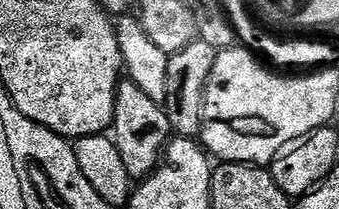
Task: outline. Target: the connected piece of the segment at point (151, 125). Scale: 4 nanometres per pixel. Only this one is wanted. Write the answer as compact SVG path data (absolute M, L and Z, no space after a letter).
M131 80L121 81L116 90L116 107L110 131L118 152L133 180L143 180L160 165L164 151L173 137L172 125L163 105L138 88Z

